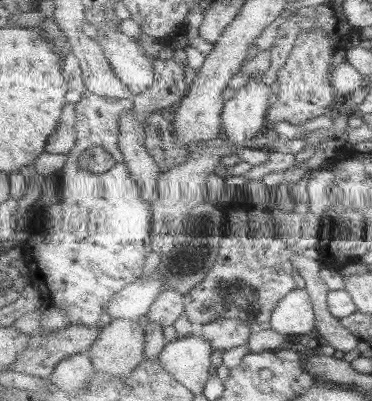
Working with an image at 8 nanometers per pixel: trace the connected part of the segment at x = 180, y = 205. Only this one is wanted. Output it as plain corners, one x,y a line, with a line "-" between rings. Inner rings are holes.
220,136
216,140
210,140
207,145
196,146
194,153
190,155
188,163
174,167
172,171
163,173
159,178
158,199
152,205
151,213
152,233
161,236
164,233
176,232
181,227
188,215
206,201
206,181
210,175
215,174
216,167
220,165
222,157
232,154
232,143
226,136

